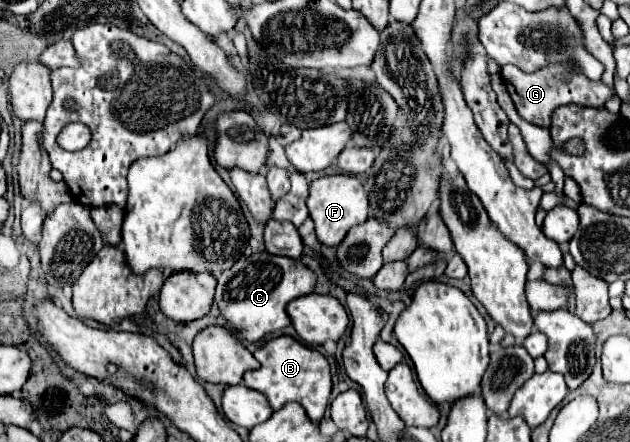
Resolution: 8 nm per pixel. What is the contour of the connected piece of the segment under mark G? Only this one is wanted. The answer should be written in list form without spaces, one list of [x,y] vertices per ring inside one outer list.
[[[548,63],[546,67],[542,67],[534,73],[526,73],[514,65],[504,65],[502,79],[504,79],[504,85],[506,85],[520,117],[538,125],[538,127],[550,127],[550,113],[556,107],[576,103],[582,107],[602,109],[604,103],[614,95],[614,89],[608,87],[602,79],[590,81],[582,73],[574,71],[574,63]]]

